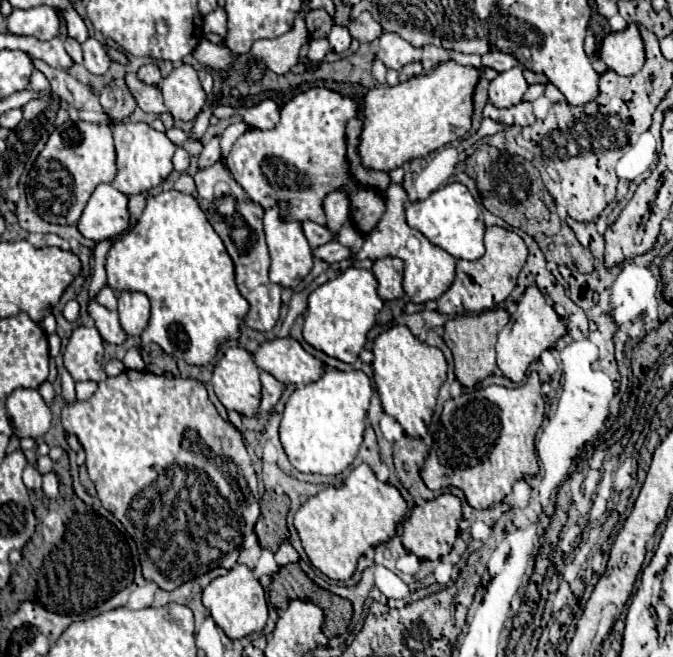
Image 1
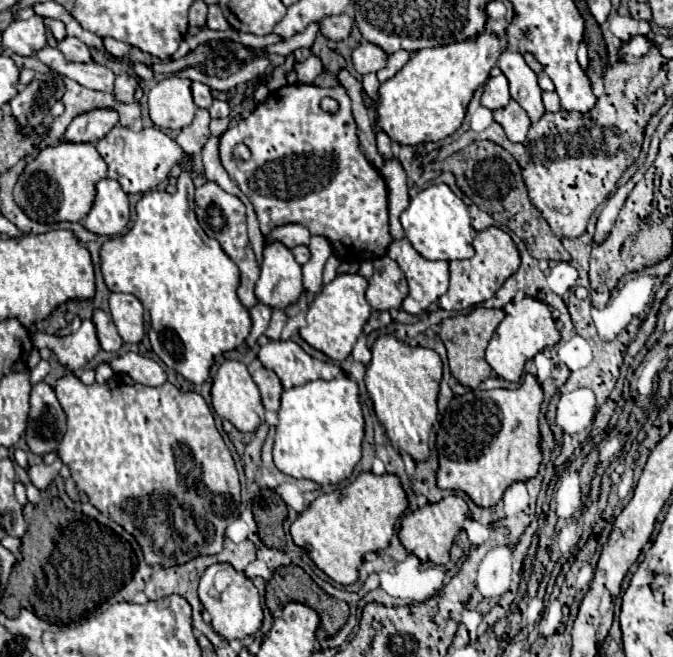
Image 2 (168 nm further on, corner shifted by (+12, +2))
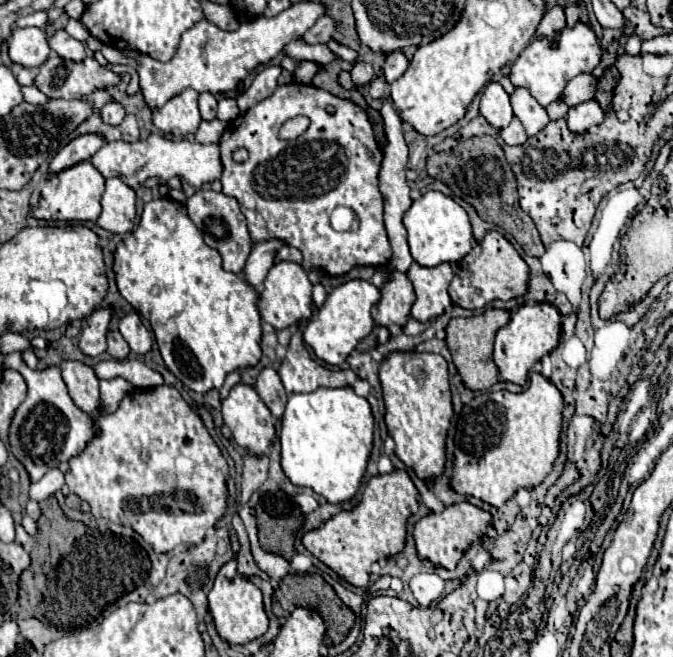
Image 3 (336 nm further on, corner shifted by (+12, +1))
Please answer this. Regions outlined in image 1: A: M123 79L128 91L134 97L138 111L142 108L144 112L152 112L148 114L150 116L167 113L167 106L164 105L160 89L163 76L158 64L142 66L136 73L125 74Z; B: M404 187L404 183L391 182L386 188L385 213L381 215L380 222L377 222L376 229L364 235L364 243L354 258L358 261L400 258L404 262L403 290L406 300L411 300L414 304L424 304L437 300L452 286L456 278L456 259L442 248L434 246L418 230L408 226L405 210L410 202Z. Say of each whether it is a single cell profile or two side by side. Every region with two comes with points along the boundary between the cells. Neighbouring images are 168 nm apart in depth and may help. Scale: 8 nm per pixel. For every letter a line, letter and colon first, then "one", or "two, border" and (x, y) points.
A: two, border (136, 73), (135, 75), (145, 83), (159, 86)
B: one

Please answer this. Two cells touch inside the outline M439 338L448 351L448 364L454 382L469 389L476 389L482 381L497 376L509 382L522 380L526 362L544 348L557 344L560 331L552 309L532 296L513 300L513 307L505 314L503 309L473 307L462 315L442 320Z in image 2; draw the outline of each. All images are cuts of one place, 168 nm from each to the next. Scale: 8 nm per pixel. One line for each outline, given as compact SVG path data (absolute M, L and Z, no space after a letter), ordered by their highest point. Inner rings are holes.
M523 295L513 300L513 307L494 330L485 350L485 359L494 376L509 382L521 381L526 362L544 348L557 344L560 337L558 322L552 309L541 300Z
M485 306L473 307L462 315L456 315L451 318L442 320L439 325L439 338L446 350L448 351L448 364L452 372L454 382L460 383L469 389L476 389L482 381L493 376L490 365L485 359L485 350L489 340L498 324L504 319L505 312L503 309L486 308Z

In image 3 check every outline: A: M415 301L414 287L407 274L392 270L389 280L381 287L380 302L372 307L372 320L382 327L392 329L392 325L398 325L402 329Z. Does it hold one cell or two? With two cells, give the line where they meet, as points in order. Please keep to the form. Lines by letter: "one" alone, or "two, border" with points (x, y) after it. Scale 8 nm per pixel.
A: one

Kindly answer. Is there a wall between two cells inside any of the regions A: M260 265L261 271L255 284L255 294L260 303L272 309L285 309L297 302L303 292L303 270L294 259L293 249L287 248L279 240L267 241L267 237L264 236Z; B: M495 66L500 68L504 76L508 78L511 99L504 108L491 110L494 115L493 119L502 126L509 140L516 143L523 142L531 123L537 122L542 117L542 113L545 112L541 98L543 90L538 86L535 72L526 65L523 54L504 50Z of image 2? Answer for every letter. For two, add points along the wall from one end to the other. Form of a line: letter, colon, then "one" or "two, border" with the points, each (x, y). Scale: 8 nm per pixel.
A: one
B: two, border (511, 99), (527, 113), (531, 122)

